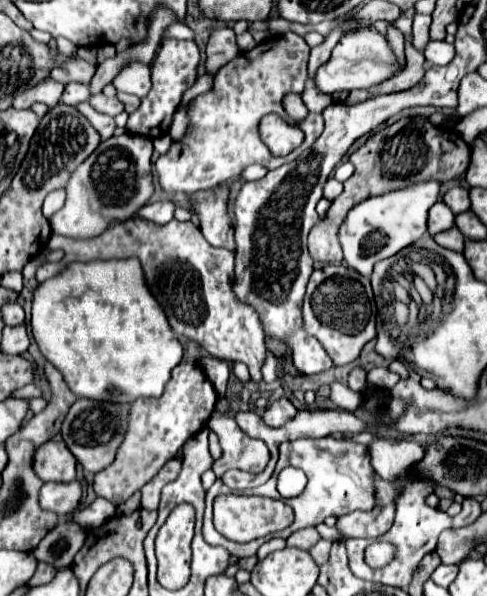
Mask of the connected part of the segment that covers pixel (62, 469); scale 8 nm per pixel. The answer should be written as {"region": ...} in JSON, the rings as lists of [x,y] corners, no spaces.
{"region":[[[46,441],[34,453],[34,473],[42,481],[74,481],[76,459],[64,441]]]}

